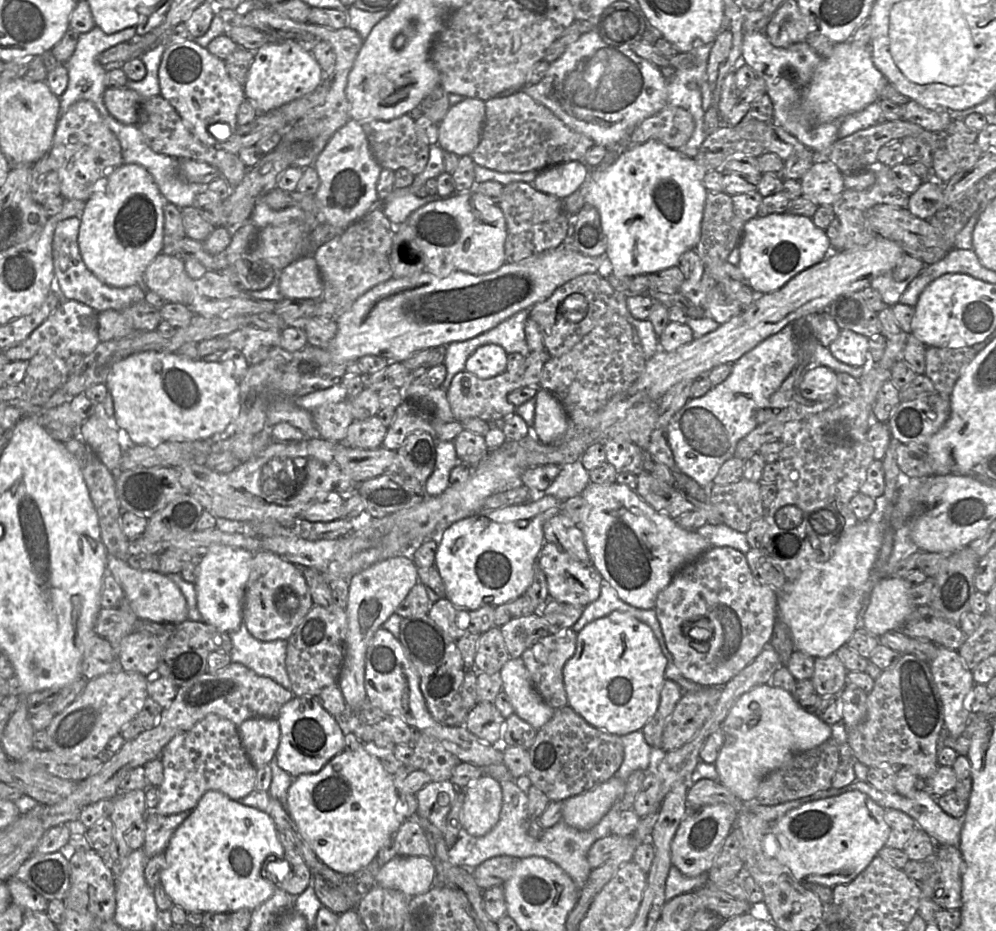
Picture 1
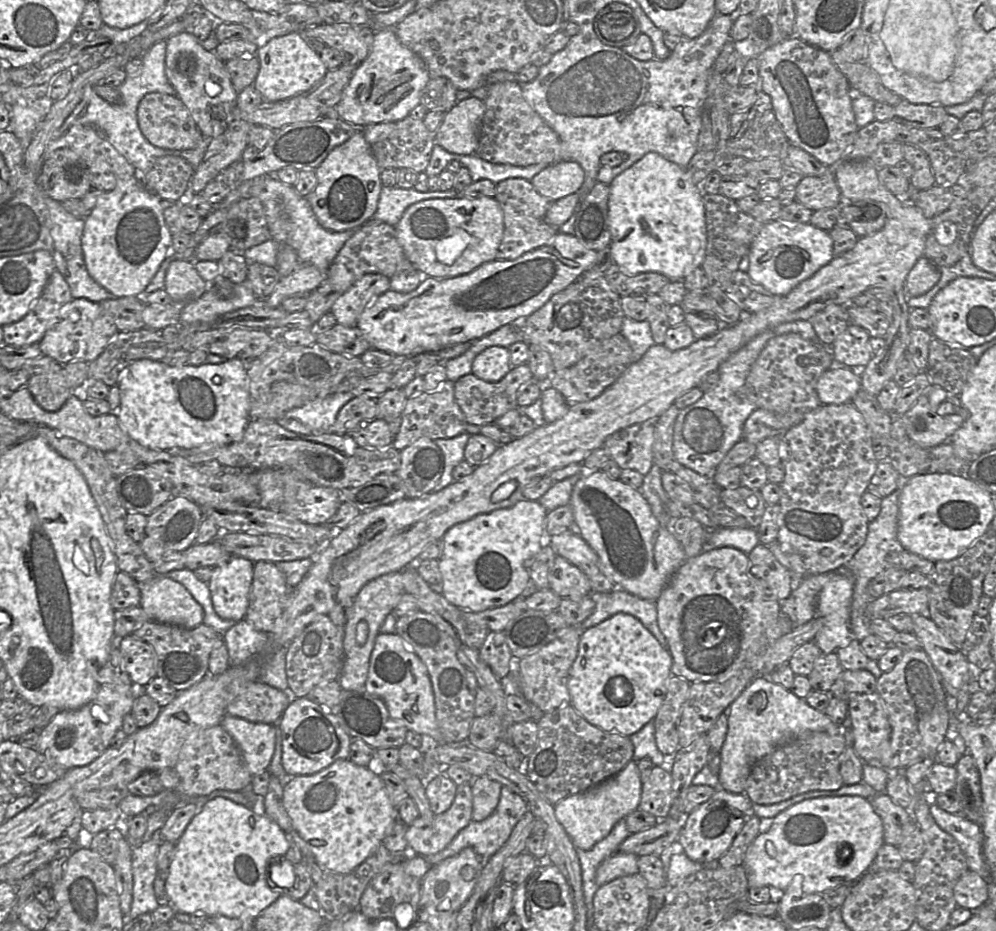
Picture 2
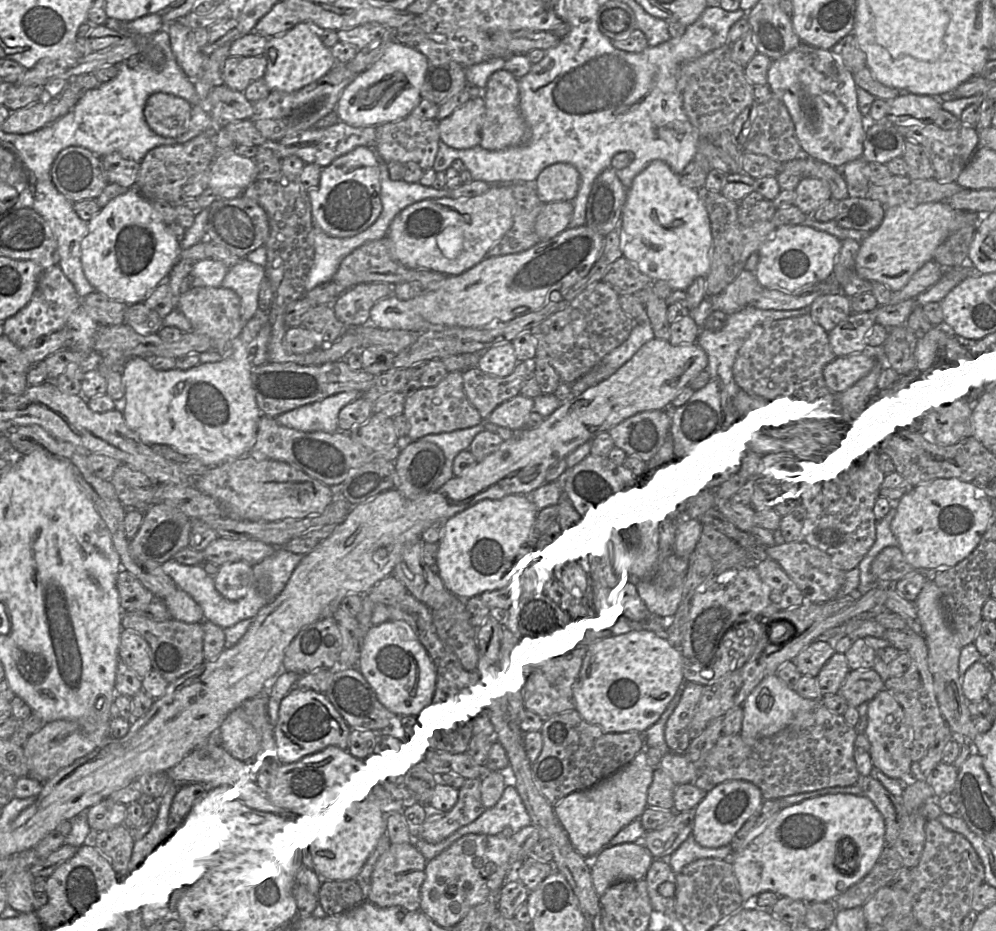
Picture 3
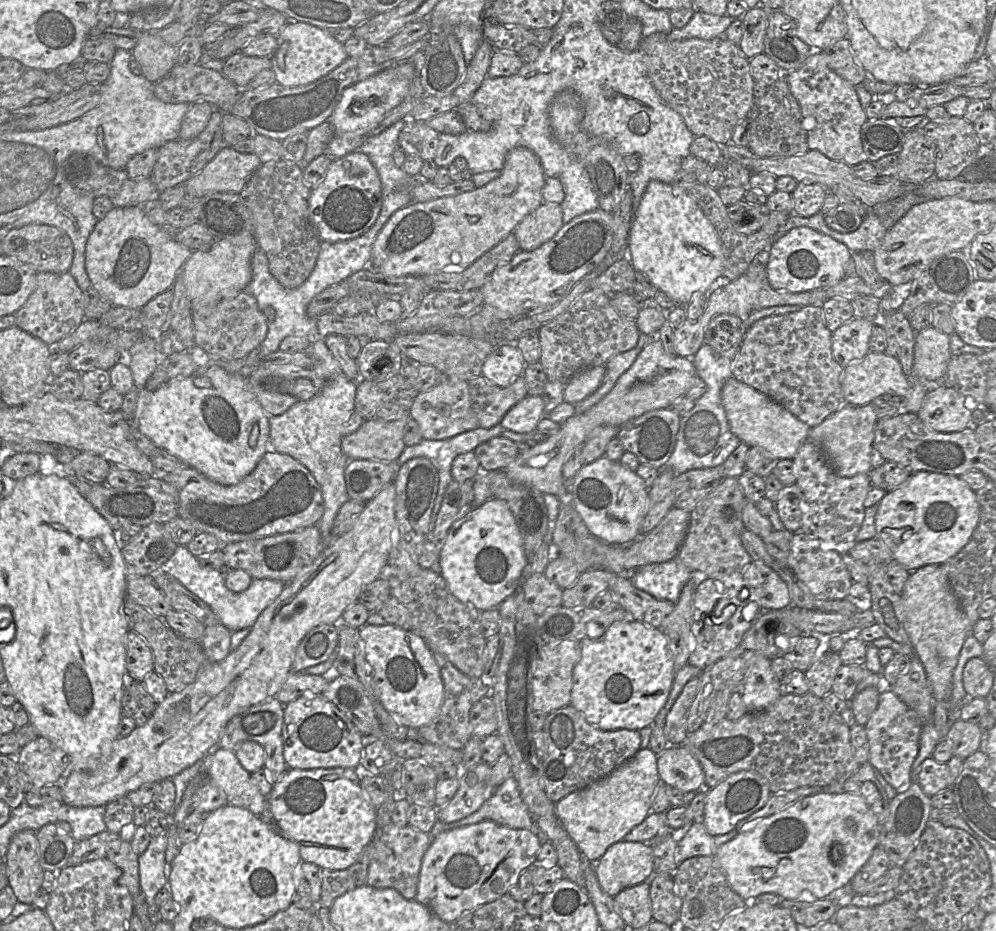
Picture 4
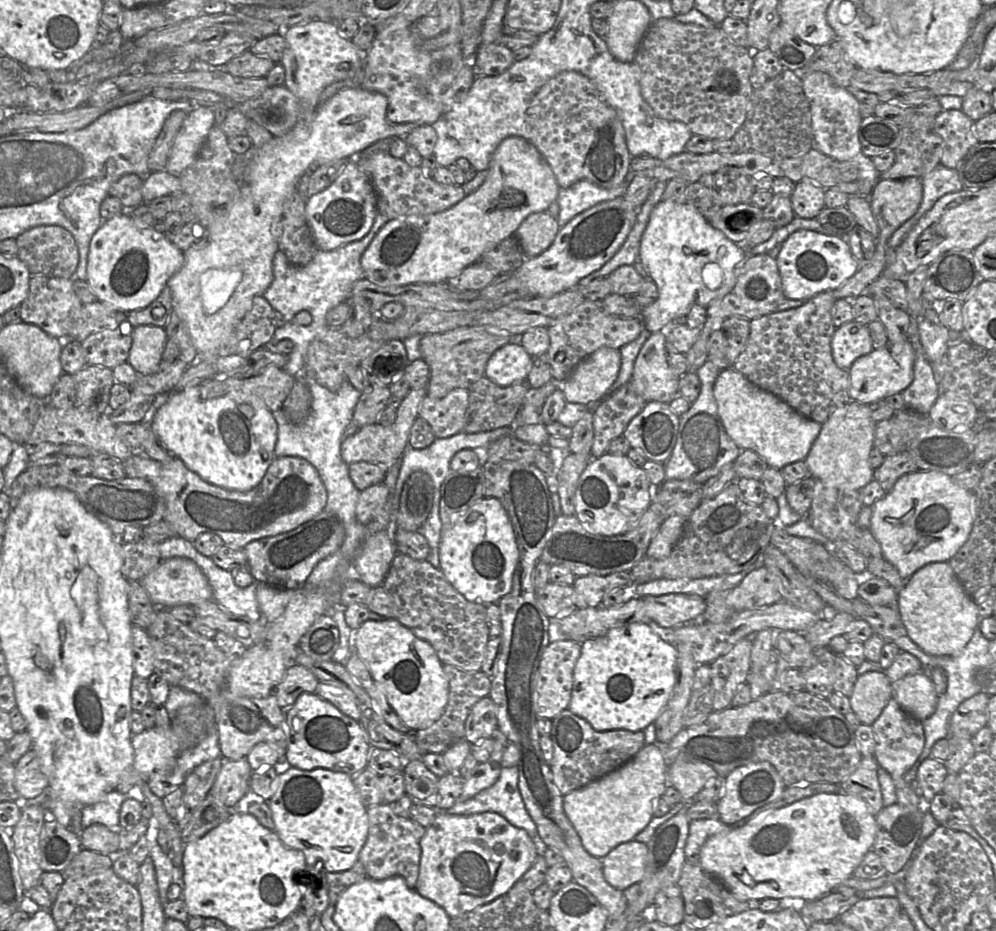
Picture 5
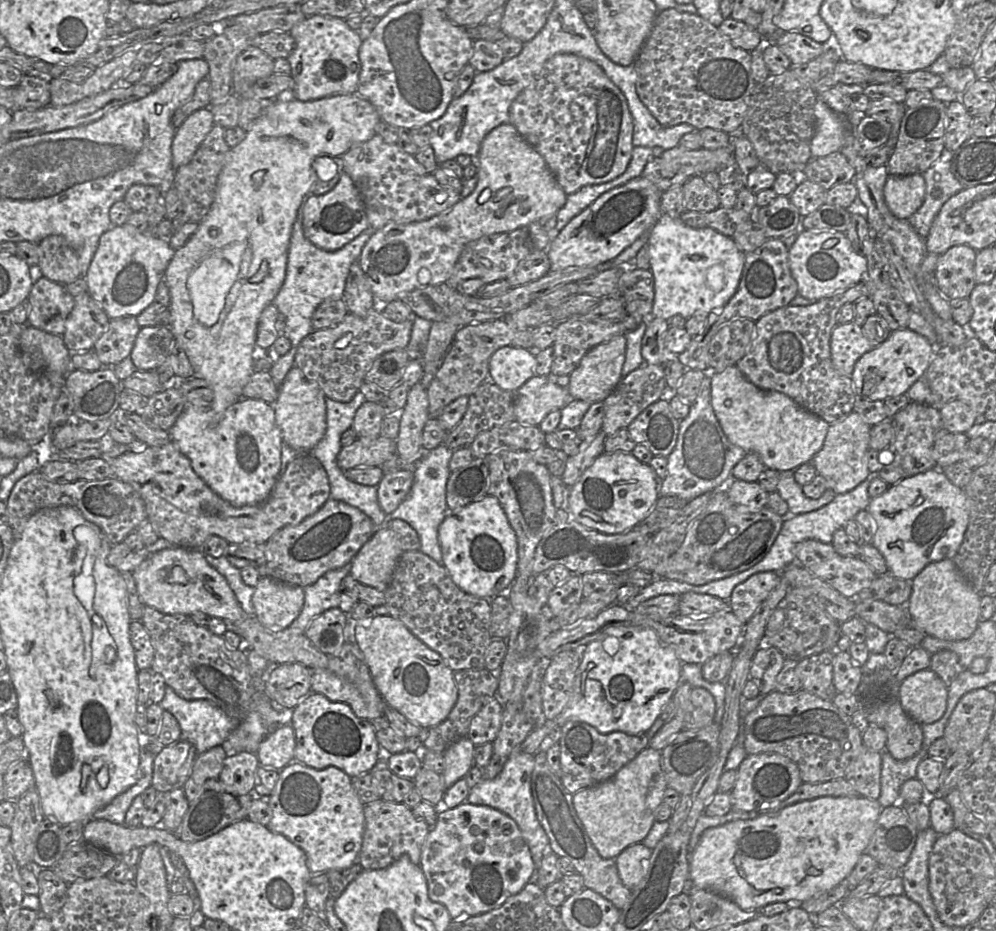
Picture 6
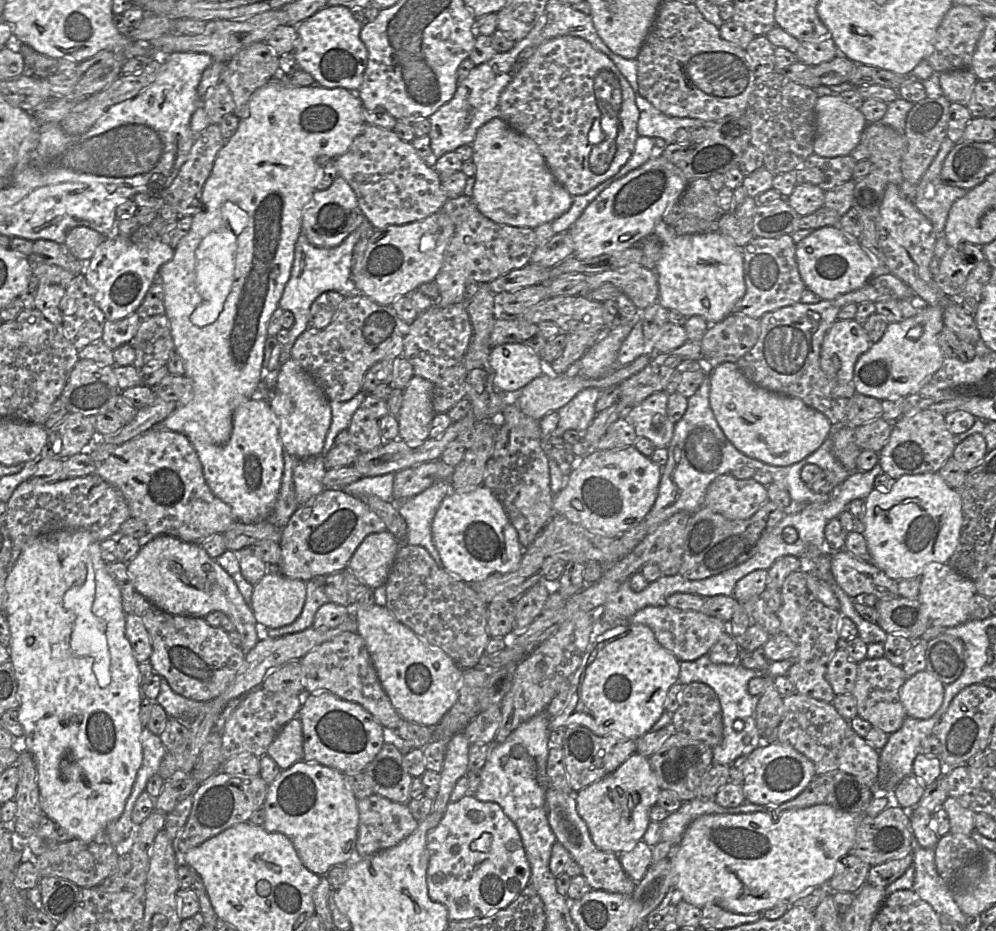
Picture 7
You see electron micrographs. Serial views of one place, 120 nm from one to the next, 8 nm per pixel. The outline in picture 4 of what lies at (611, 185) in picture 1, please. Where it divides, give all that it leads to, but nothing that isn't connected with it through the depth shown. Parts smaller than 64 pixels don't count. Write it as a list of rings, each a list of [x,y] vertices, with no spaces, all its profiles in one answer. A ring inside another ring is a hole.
[[[652,180],[649,182],[643,194],[641,202],[635,211],[628,237],[627,257],[637,271],[644,273],[648,277],[649,281],[655,285],[659,291],[663,291],[668,294],[677,303],[677,306],[687,305],[692,297],[692,294],[696,291],[706,293],[711,284],[723,274],[725,268],[723,248],[716,230],[713,224],[705,216],[699,205],[693,199],[693,197],[687,190],[683,190],[681,188],[673,186],[672,184],[663,183],[657,180]]]

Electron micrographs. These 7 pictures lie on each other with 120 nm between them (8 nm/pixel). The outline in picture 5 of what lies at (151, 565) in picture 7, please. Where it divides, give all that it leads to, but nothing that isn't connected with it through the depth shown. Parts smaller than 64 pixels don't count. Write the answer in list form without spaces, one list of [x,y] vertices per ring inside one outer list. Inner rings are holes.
[[[173,557],[161,561],[139,582],[156,608],[193,606],[202,601],[213,600],[212,588],[202,570],[194,561],[184,557]]]

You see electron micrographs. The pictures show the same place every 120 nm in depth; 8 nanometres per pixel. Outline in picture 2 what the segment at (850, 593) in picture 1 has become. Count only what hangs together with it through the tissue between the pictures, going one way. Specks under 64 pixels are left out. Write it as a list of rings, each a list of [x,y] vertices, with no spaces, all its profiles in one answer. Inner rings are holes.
[[[846,568],[830,572],[830,580],[826,582],[818,596],[817,617],[824,620],[824,625],[814,638],[814,643],[819,647],[822,654],[835,652],[844,647],[851,638],[850,612],[854,580]]]

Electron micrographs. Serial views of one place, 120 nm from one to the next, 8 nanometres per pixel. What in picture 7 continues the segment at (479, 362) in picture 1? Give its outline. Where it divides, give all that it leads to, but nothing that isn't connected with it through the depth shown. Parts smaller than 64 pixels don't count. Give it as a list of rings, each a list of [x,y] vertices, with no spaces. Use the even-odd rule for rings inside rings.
[[[505,343],[492,348],[490,353],[494,386],[508,395],[517,395],[524,386],[546,371],[546,365],[550,364],[544,363],[539,354],[520,343]]]

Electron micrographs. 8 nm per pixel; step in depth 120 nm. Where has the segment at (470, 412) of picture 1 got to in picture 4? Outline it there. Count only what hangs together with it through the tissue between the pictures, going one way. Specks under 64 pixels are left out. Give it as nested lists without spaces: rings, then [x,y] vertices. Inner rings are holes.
[[[483,375],[467,383],[471,406],[481,428],[500,424],[506,413],[528,395],[523,375],[506,387],[499,387]]]

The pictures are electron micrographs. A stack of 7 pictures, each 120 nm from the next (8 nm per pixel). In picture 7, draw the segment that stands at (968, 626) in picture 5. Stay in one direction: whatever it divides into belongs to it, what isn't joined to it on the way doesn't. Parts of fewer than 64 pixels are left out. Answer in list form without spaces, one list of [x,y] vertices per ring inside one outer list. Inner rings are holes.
[[[929,563],[921,574],[918,600],[926,610],[931,624],[946,628],[955,627],[971,619],[974,598],[977,594],[974,581],[959,574],[948,563]]]

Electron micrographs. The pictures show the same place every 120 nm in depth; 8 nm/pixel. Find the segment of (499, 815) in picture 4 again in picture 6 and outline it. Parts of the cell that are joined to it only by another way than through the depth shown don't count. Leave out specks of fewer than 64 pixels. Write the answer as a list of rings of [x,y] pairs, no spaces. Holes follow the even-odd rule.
[[[520,746],[515,747],[502,771],[491,780],[481,779],[475,787],[470,789],[466,802],[492,807],[512,818],[528,844],[537,871],[542,864],[544,849],[550,842],[537,818],[531,792],[531,775],[535,766],[534,755],[522,751]]]

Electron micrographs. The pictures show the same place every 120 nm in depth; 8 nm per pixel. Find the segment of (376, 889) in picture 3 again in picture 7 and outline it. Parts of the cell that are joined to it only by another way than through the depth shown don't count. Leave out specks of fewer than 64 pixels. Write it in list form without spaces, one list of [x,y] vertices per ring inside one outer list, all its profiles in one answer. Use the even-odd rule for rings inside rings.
[[[377,794],[358,800],[357,806],[359,825],[356,850],[361,858],[372,856],[399,844],[411,835],[419,824],[411,815],[406,803],[393,802]]]

